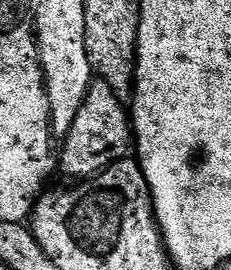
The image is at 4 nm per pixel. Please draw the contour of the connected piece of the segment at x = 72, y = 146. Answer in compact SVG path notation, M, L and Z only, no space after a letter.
M95 80L85 92L77 116L73 116L73 124L63 140L57 162L61 170L75 178L71 180L86 180L128 157L132 146L133 127L124 99L119 98L109 84Z

